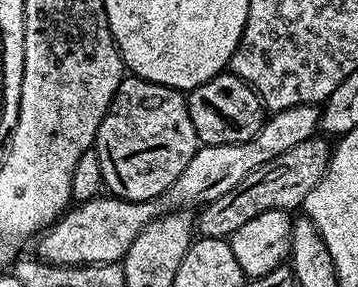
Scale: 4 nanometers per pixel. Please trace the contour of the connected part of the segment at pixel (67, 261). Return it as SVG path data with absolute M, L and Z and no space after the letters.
M316 105L296 106L270 113L266 117L263 128L251 140L239 144L219 144L218 146L202 145L191 156L191 164L183 168L183 172L158 198L146 202L129 202L126 198L116 196L98 196L90 202L76 203L72 208L48 227L40 235L37 250L42 259L58 266L84 266L98 262L120 263L126 252L135 244L135 236L147 228L156 218L163 214L171 214L174 210L197 208L207 202L219 200L243 176L255 172L267 160L275 160L275 156L283 156L295 144L303 144L303 140L314 137L321 125L321 111Z

